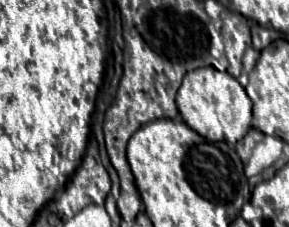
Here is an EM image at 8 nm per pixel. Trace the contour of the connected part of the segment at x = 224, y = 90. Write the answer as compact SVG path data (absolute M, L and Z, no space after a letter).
M196 68L188 72L178 88L176 106L184 122L210 142L224 140L228 146L234 146L250 130L252 100L236 78L228 72L218 72L216 68Z

